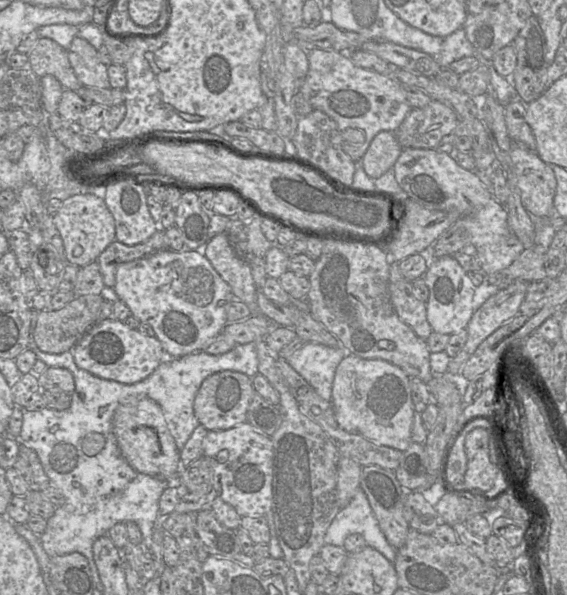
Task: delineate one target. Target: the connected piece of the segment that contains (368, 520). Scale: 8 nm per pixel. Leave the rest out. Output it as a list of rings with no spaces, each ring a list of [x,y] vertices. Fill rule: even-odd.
[[[360,488],[331,522],[324,536],[324,543],[342,547],[345,539],[355,533],[364,537],[368,547],[376,549],[394,563],[397,549],[387,541],[365,493]]]

